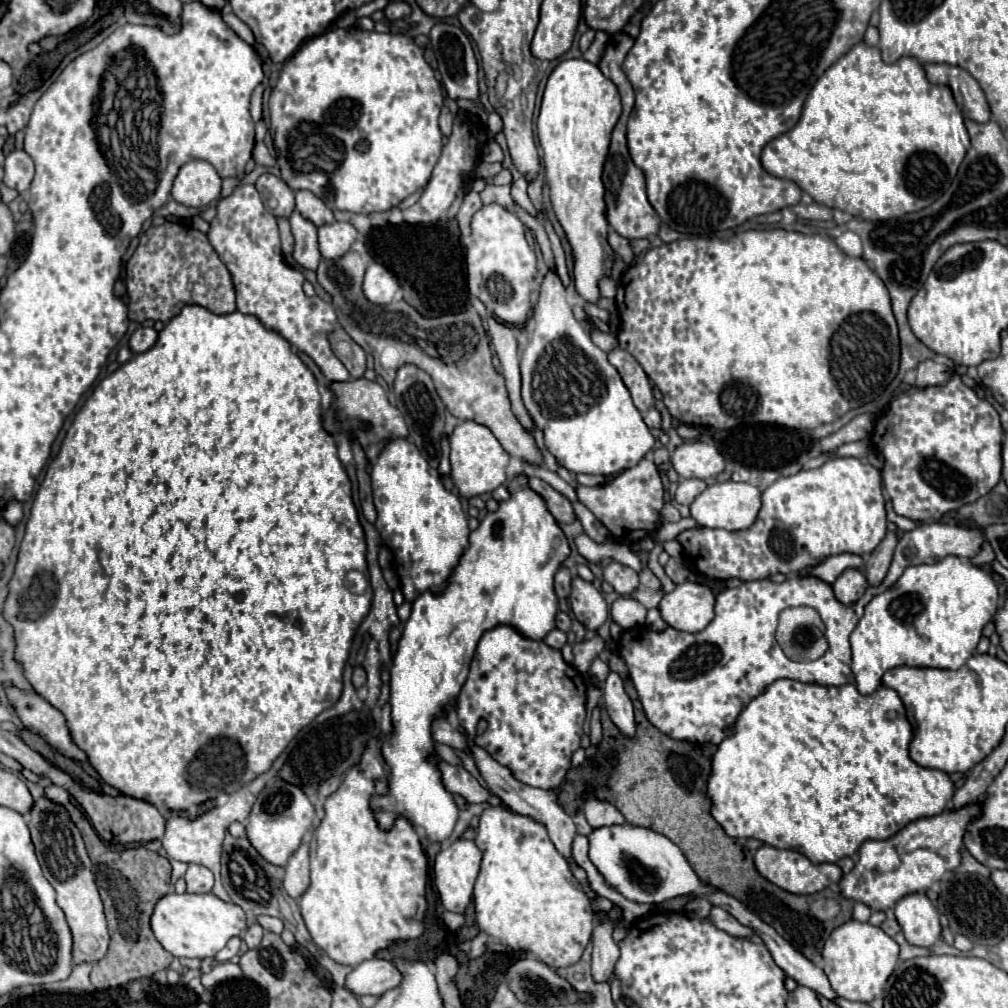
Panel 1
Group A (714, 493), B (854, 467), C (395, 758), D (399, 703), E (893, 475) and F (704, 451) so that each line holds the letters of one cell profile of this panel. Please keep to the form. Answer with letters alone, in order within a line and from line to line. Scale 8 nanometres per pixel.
A
B
C D
E
F

